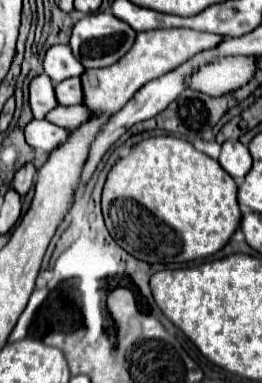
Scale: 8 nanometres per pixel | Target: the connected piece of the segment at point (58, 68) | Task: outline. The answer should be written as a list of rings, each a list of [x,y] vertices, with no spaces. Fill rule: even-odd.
[[[55,44],[55,46],[51,46],[45,52],[43,68],[45,68],[45,74],[53,82],[61,82],[65,78],[83,74],[83,66],[81,66],[79,60],[75,60],[71,48],[69,46],[61,46],[61,44]]]

